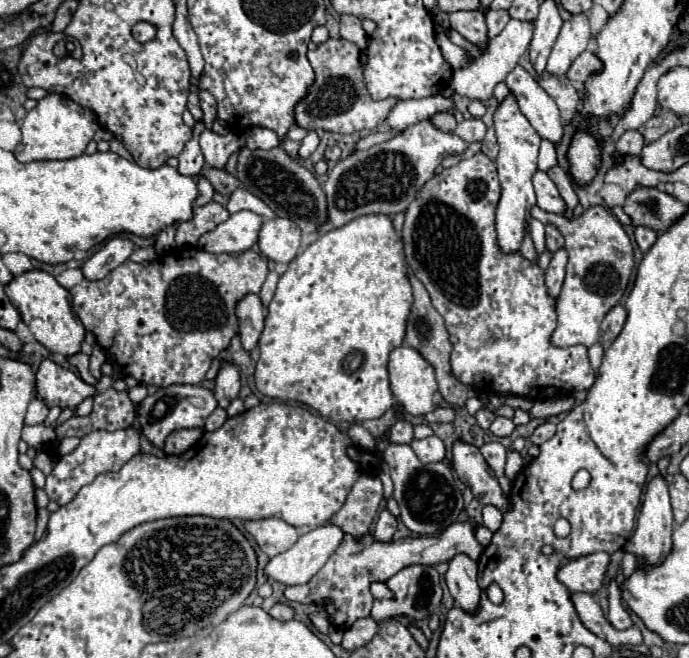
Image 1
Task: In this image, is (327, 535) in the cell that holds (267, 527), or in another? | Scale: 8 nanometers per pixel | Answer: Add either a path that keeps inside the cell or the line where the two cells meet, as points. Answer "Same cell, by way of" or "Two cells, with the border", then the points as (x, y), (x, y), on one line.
Two cells, with the border (269, 559), (291, 548), (298, 541), (301, 533)

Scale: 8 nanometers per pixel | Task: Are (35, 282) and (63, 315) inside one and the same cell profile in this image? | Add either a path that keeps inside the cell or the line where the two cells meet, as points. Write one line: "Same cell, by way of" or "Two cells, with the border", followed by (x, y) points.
Same cell, by way of (47, 303)

